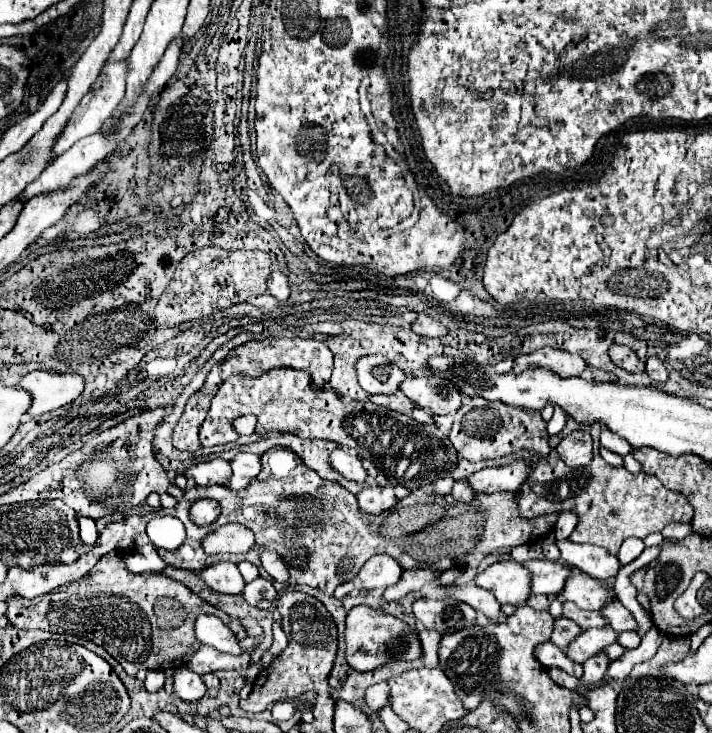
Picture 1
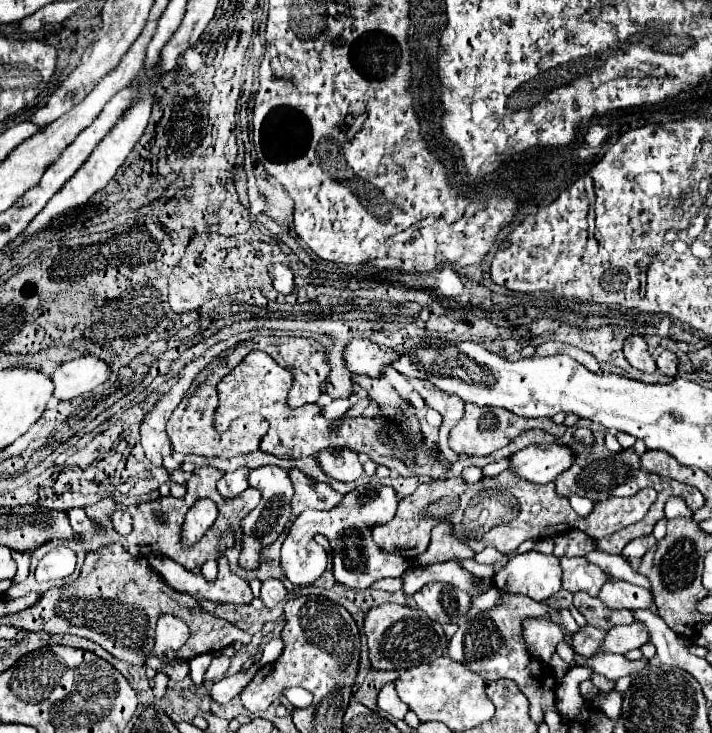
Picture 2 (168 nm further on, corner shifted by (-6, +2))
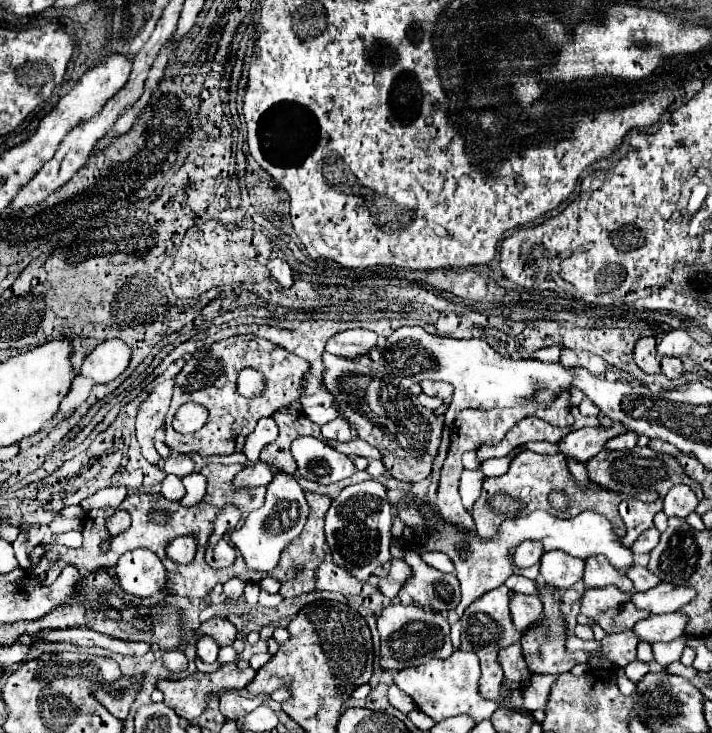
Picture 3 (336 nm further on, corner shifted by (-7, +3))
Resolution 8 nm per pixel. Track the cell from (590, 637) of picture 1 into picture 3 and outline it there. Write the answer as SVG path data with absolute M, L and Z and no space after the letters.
M682 612L674 614L652 614L650 618L638 622L634 632L640 640L654 644L654 642L672 642L684 634L688 616Z

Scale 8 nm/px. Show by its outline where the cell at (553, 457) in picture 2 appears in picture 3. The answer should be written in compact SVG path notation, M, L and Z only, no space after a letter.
M614 422L610 428L606 428L606 426L580 428L580 430L570 432L568 436L564 436L558 442L558 446L564 456L572 456L578 462L586 462L592 456L596 456L606 446L608 440L612 440L614 436L620 436L624 432L628 432L628 428L618 422Z

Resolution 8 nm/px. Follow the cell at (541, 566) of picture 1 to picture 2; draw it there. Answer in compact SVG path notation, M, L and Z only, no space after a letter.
M561 557L561 587L575 593L585 591L589 595L597 595L597 589L607 581L607 575L593 563L589 563L585 557Z

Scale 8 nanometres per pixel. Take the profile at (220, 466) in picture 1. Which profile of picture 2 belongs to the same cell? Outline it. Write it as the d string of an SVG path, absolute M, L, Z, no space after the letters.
M237 469L231 473L223 473L223 477L217 483L219 493L225 497L235 497L241 491L245 491L249 487L247 485L247 473L249 473L249 469Z

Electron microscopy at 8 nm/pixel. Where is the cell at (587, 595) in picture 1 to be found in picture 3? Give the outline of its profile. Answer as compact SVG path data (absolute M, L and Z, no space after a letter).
M662 582L650 592L636 592L632 596L634 596L636 608L648 610L652 614L664 614L664 612L676 612L688 602L692 602L692 598L696 596L696 590Z

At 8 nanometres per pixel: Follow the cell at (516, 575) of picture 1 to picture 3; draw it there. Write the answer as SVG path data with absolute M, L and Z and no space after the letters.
M558 550L542 554L540 564L542 564L540 566L542 580L558 590L570 588L572 584L582 580L582 574L584 574L584 560Z

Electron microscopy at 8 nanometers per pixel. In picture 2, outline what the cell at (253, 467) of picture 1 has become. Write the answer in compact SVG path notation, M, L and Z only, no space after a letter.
M265 465L265 467L251 469L249 471L249 485L261 489L265 493L265 503L267 503L265 507L253 509L241 525L243 527L243 553L241 553L239 563L245 569L255 569L259 565L259 549L273 543L289 521L289 509L291 509L289 501L291 501L291 495L293 495L293 485L287 477L287 471L277 467L277 465Z

